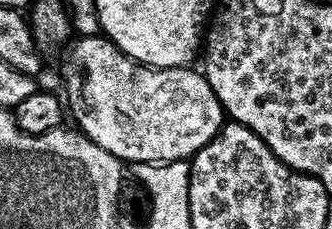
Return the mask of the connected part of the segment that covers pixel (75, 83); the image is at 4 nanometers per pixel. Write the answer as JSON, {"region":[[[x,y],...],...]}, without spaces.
{"region":[[[102,35],[79,37],[71,47],[71,61],[79,68],[79,73],[75,69],[67,73],[65,101],[70,116],[71,113],[75,116],[74,124],[84,136],[97,143],[97,147],[109,151],[109,155],[119,158],[120,162],[187,161],[197,151],[201,151],[201,147],[208,145],[223,128],[223,105],[198,68],[154,69],[151,65],[143,65],[125,55],[110,39]]]}

